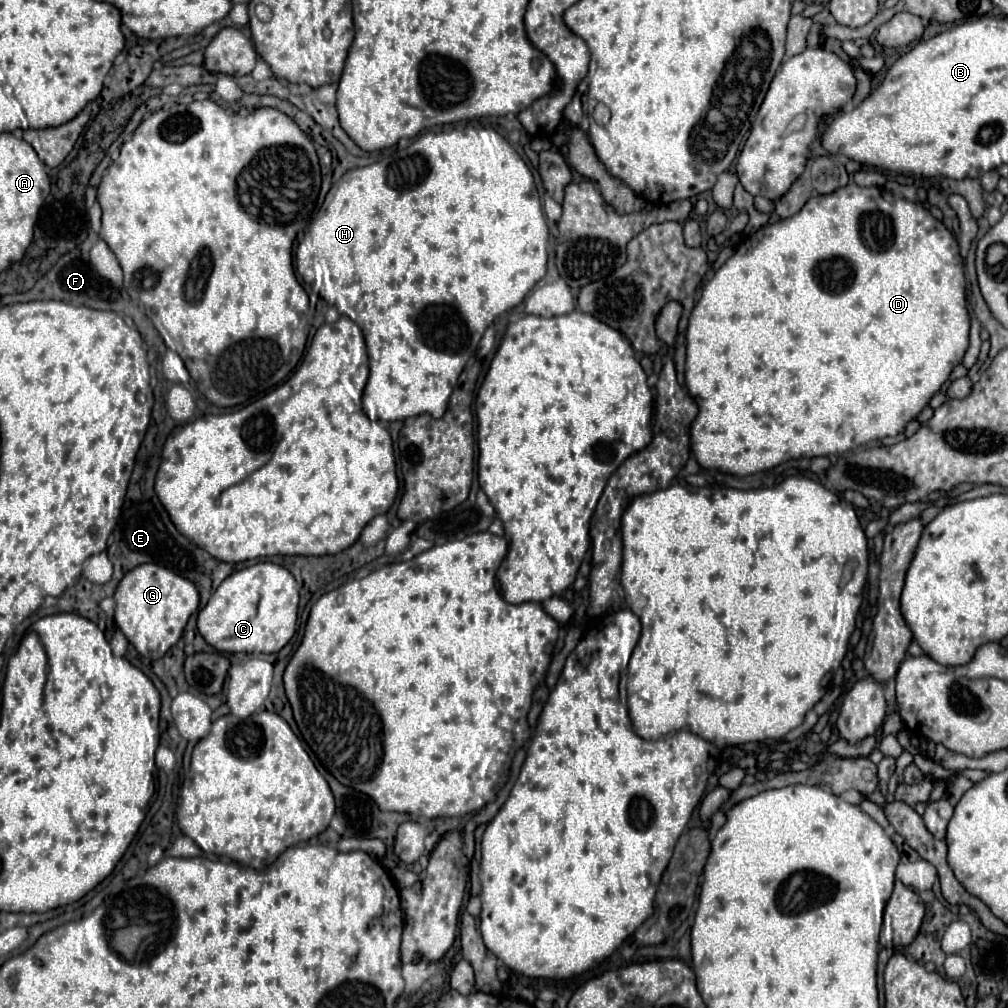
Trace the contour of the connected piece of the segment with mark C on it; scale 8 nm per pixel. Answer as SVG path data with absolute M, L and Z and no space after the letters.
M260 562L230 574L198 612L198 632L218 652L264 652L282 650L296 632L300 588L294 576L280 564Z

